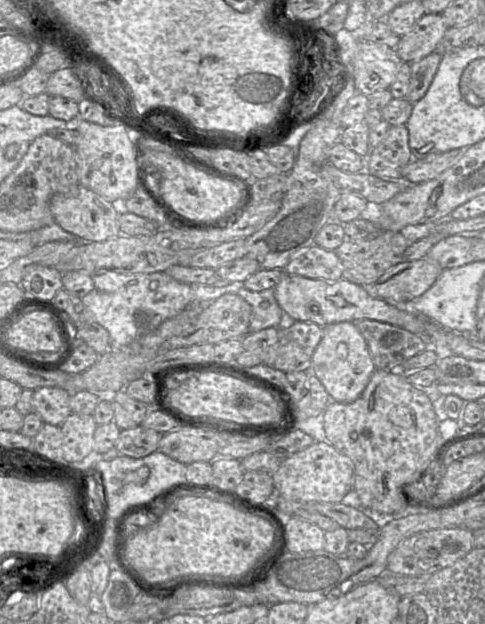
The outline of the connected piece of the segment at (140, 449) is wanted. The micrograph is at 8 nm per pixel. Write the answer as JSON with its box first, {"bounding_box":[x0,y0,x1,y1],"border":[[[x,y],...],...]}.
{"bounding_box":[115,425,163,458],"border":[[[139,425],[131,429],[121,430],[115,448],[119,455],[143,458],[158,450],[163,435]]]}

